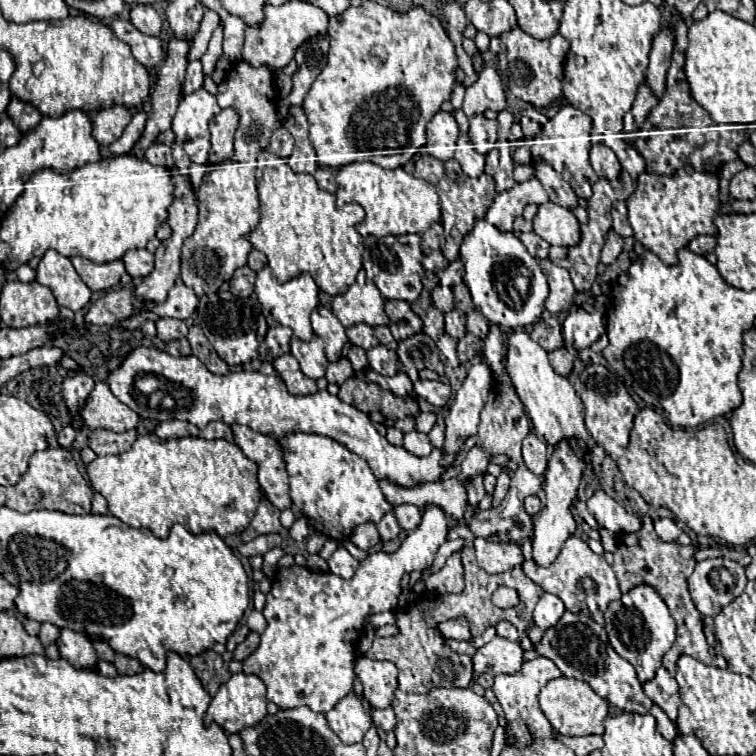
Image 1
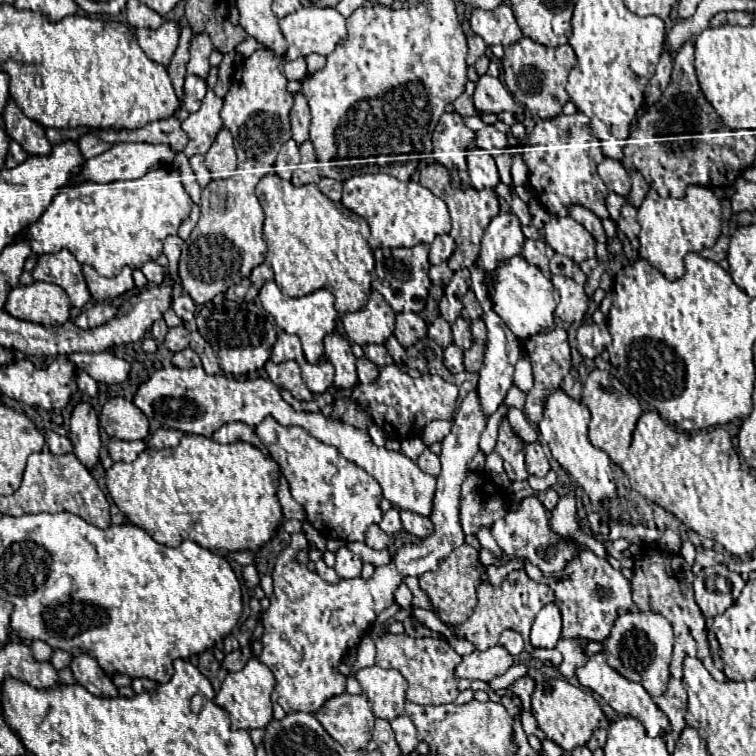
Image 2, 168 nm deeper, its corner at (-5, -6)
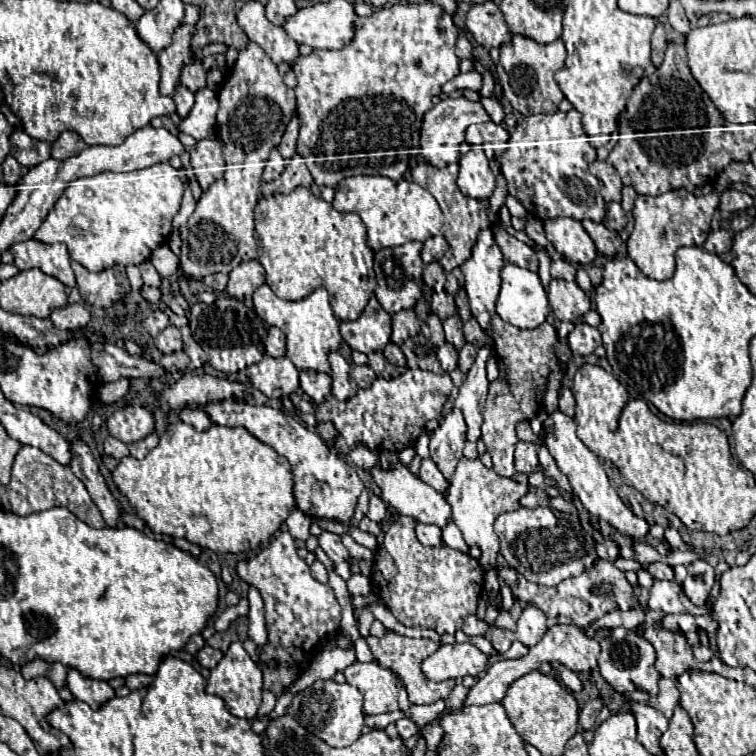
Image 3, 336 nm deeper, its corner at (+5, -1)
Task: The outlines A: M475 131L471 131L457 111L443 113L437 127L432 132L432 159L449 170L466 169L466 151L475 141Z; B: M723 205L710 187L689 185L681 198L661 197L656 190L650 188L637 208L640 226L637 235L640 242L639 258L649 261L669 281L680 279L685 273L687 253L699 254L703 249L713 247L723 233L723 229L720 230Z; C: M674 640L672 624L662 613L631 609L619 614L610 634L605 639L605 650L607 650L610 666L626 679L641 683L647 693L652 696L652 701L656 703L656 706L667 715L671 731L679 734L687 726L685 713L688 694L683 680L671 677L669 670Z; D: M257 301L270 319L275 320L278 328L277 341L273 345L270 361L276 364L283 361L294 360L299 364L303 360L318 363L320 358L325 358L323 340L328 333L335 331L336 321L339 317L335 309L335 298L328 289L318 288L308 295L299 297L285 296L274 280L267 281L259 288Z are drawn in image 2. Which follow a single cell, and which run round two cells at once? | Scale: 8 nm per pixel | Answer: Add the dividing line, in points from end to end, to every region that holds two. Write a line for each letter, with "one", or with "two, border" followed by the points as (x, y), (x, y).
A: one
B: one
C: two, border (670, 675), (665, 690), (652, 698)
D: two, border (278, 331), (282, 330), (292, 333), (299, 339), (305, 359)

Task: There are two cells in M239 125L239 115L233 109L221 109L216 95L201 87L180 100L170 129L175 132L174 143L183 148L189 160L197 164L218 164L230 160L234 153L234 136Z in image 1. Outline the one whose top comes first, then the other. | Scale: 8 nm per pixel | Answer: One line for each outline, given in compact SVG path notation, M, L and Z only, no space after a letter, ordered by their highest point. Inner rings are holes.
M203 87L180 100L170 129L176 135L174 143L183 148L193 163L208 162L211 149L209 122L221 110L216 95Z
M222 109L209 122L210 157L208 163L218 164L230 160L234 153L234 136L239 125L239 115L233 109Z

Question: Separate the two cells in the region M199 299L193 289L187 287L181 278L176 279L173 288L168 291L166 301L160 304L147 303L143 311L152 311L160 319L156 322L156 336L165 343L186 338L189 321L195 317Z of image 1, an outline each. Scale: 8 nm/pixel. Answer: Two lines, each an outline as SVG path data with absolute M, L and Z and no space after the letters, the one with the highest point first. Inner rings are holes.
M181 278L176 279L173 288L168 291L166 301L160 304L147 303L142 307L143 311L152 311L159 317L172 317L191 321L195 317L199 299L193 289L187 287Z
M160 317L156 322L156 336L165 343L186 338L189 323L186 320L172 317Z

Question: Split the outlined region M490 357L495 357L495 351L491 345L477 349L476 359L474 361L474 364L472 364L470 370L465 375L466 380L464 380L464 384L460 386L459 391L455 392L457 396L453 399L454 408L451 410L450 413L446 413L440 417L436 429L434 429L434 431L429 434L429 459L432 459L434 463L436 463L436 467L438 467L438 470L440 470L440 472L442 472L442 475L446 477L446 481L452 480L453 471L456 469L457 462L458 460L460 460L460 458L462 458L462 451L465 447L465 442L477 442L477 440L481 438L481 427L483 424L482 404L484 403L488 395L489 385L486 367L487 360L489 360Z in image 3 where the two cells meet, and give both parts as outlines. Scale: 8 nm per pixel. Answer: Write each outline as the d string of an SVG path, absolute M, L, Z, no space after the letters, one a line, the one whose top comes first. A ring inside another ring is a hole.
M491 345L477 349L477 356L474 364L472 364L472 367L466 373L466 380L464 380L464 384L460 386L459 391L455 392L457 396L453 399L453 406L456 409L461 410L463 415L467 428L465 437L466 440L470 442L477 442L477 440L481 438L481 427L483 424L482 404L488 395L489 385L486 367L487 360L489 360L490 357L495 357L495 351Z
M455 407L438 420L438 425L430 435L430 457L446 481L451 481L458 460L467 442L466 425L461 410Z

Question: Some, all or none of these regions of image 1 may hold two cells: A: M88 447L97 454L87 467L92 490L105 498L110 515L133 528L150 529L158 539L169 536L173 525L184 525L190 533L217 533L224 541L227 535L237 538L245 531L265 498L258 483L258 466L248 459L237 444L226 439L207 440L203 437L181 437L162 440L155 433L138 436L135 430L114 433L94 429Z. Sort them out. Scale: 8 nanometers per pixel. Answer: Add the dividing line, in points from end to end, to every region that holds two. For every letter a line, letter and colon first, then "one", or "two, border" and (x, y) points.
A: two, border (137, 435), (132, 447), (124, 452), (97, 456)

